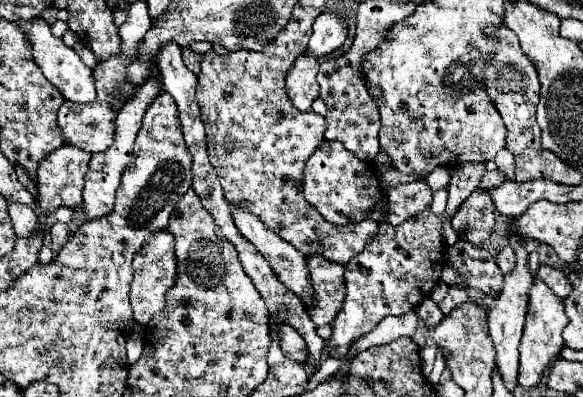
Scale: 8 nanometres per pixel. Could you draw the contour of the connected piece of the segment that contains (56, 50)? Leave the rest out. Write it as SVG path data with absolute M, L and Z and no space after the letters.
M40 17L40 19L34 19L30 23L26 21L20 21L18 23L20 29L24 33L28 33L30 41L32 41L32 51L34 51L34 59L38 63L38 67L42 69L44 77L54 83L60 93L64 95L64 99L68 101L74 101L74 103L90 103L94 101L96 97L96 89L94 89L94 75L92 75L92 69L84 65L84 61L78 57L78 53L70 47L64 45L62 39L54 37L52 31L50 31L50 25Z

